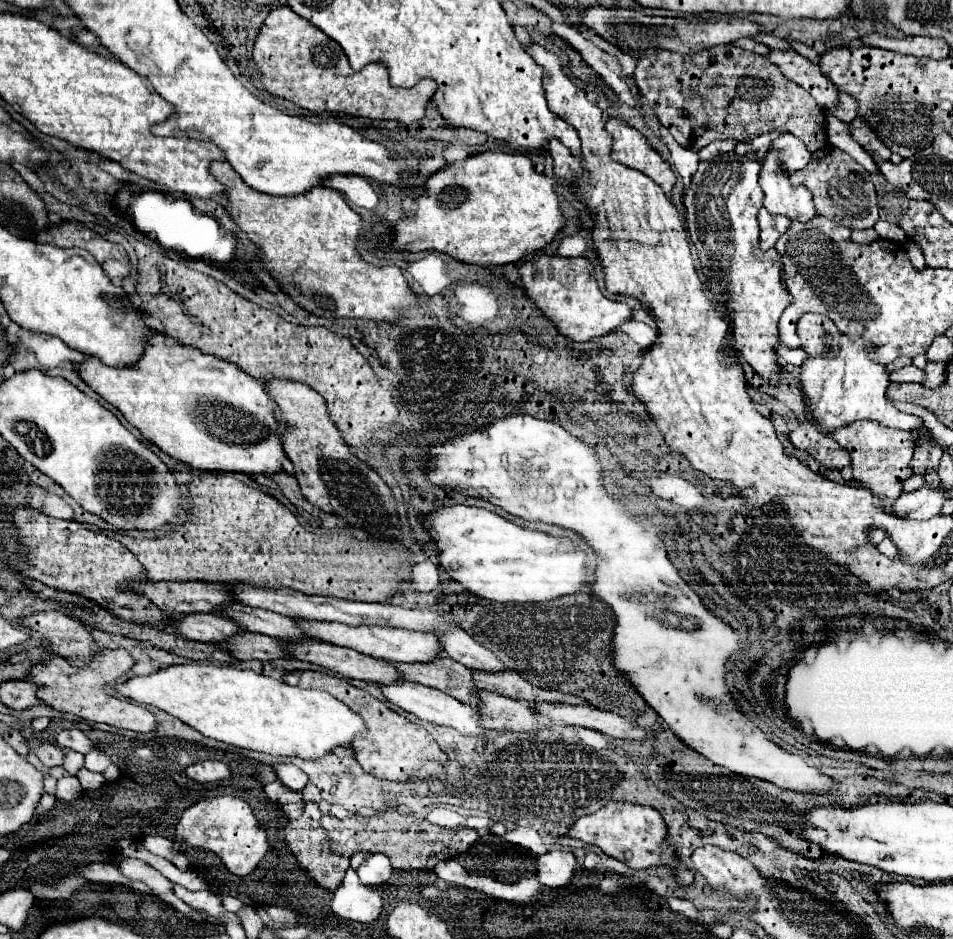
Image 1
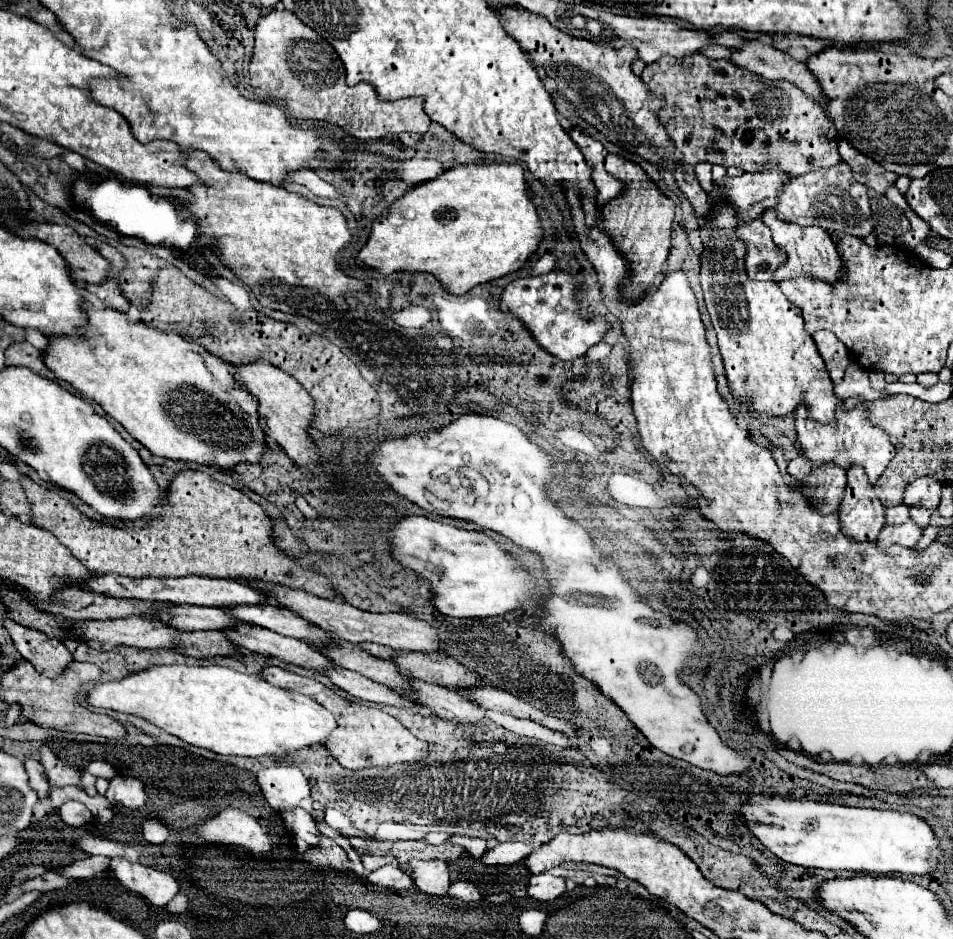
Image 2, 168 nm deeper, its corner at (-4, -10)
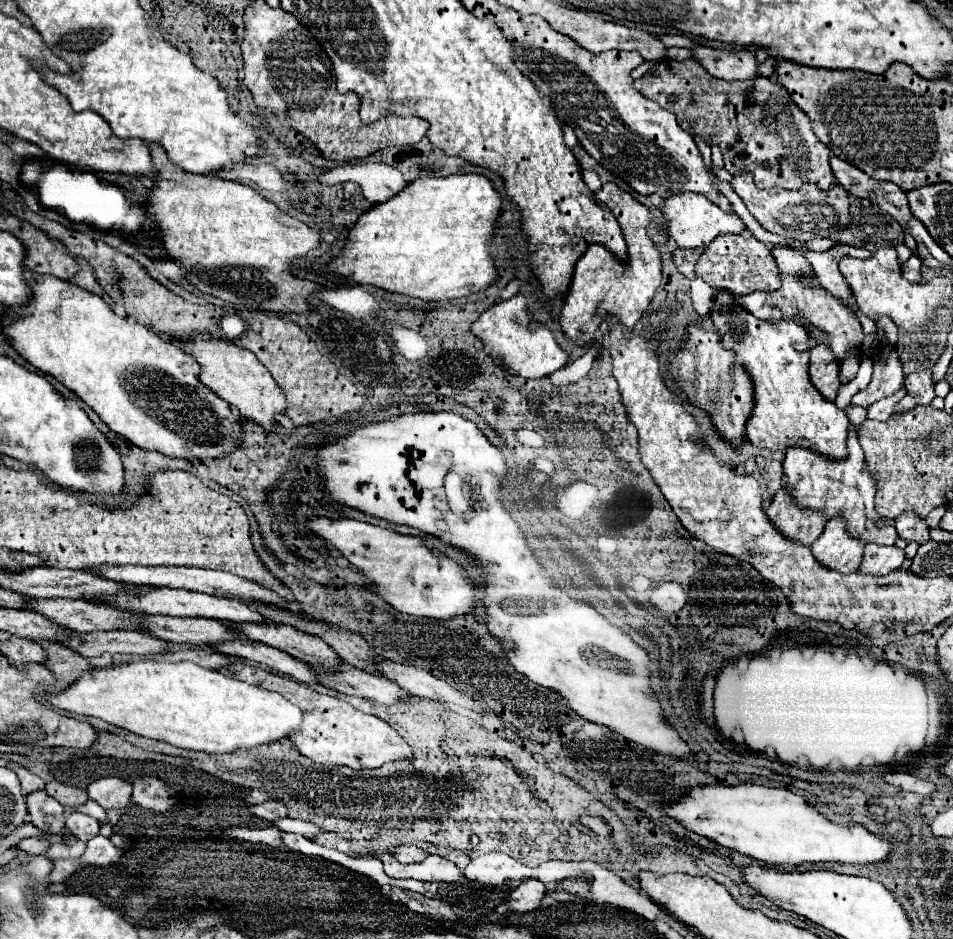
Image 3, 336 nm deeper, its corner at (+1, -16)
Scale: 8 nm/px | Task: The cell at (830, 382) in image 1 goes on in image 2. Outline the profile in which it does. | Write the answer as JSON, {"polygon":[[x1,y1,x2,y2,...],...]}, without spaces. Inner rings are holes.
{"polygon":[[864,400,850,412,844,412,844,408,840,406,836,412,836,420,838,420,838,426,824,426,824,424,818,424,818,422,812,422,810,418,806,418,806,406,800,406,796,410,796,442,800,446,802,456,814,464,830,462,844,470,848,470,850,466,860,466,860,468,864,468,868,482,876,484,876,480,882,476,882,472,894,458,896,448,892,446,888,436,882,434,880,428,876,428,868,422,868,412,866,412]]}

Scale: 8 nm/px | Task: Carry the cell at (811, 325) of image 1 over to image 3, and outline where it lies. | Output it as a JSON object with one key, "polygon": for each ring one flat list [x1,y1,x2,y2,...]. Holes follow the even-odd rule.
{"polygon":[[817,344,811,350,809,376,813,386,827,398,835,400,839,390,839,362,827,344]]}

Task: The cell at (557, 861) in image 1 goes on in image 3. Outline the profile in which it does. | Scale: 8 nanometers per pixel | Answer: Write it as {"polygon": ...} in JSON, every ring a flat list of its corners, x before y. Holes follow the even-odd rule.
{"polygon":[[525,880,509,894,509,908,515,912,531,912,541,906,545,898,545,886,539,880]]}

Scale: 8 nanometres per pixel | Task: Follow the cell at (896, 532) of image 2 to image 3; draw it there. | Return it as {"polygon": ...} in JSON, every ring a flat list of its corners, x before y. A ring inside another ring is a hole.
{"polygon":[[867,544,859,570,869,574,889,574,891,570,899,568,903,560,905,560,905,552,897,546,887,548,879,544]]}

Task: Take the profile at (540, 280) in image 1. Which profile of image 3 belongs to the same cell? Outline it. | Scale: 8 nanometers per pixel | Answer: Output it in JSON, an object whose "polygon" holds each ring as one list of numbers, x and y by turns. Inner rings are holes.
{"polygon":[[517,294,513,298,497,302,489,306,477,322,473,322,471,330,483,340,487,354,497,358,497,362,507,368,507,372,523,378,541,378,563,368,569,356,565,350,561,350,553,332,533,318,527,302,527,294]]}

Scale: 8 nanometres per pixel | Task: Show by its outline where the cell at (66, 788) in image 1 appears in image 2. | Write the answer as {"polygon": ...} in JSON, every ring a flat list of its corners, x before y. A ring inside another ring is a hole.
{"polygon":[[74,800,60,806,60,816,68,826,74,826,74,828,84,826,84,824,88,824,92,820,90,810,82,802,74,802]]}

